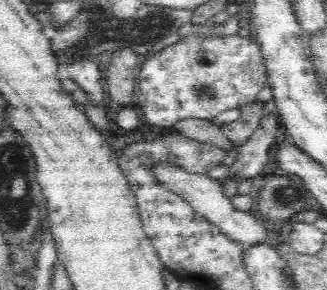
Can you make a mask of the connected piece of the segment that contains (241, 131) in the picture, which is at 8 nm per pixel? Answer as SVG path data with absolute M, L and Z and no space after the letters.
M254 101L244 107L240 107L240 117L234 123L220 126L222 134L228 138L234 146L242 146L249 141L254 131L259 127L261 119L264 117L262 110L264 102Z

